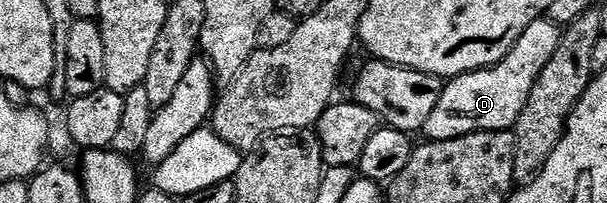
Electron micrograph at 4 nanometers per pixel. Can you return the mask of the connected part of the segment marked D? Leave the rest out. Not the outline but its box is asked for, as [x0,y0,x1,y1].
[422,18,560,141]

